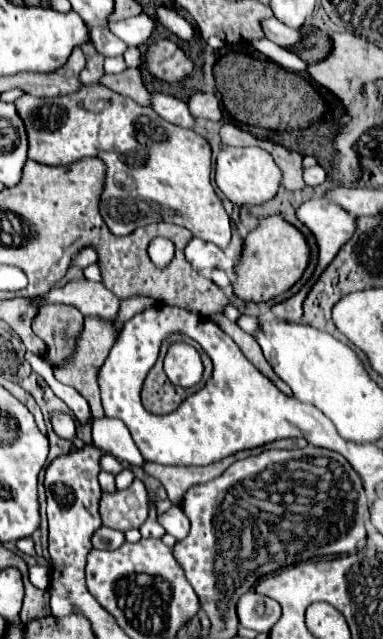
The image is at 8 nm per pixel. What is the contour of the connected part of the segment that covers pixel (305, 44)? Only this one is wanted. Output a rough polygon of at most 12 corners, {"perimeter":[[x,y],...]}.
{"perimeter":[[309,26],[297,46],[307,64],[319,62],[331,50],[331,40],[321,30]]}

